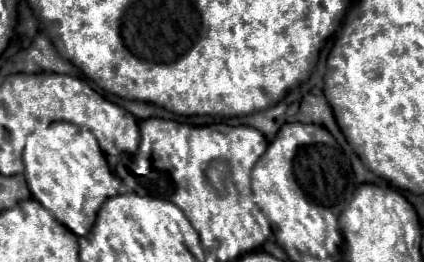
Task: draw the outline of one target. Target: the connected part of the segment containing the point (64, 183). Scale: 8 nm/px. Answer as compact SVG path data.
M54 122L46 130L30 134L22 160L32 196L76 236L84 236L92 228L104 200L118 194L120 184L112 176L94 134L80 126Z

